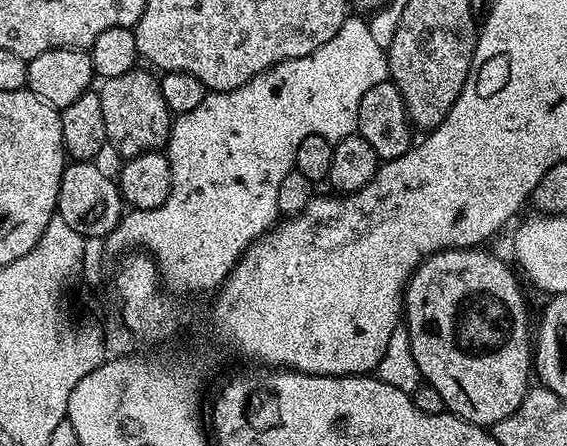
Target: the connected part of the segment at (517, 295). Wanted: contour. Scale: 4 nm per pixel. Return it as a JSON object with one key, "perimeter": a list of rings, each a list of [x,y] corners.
{"perimeter":[[[485,248],[440,250],[429,258],[424,258],[405,284],[403,325],[405,325],[411,336],[411,356],[415,356],[415,364],[419,368],[424,385],[435,388],[435,392],[439,392],[439,396],[443,396],[443,404],[448,413],[467,420],[476,426],[486,428],[491,428],[499,420],[511,416],[511,412],[515,412],[515,408],[519,408],[523,396],[528,392],[531,385],[531,379],[529,379],[529,374],[531,378],[531,322],[529,326],[529,310],[525,307],[525,294],[521,291],[520,284],[517,283],[518,275],[515,273],[514,267],[510,266],[503,259],[488,254]]]}

